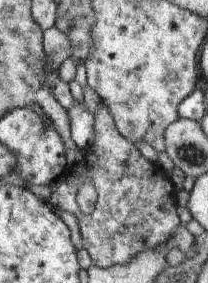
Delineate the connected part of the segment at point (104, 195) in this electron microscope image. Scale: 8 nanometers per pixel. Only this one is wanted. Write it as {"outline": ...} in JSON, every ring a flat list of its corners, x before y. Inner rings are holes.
{"outline":[[101,97,95,112,95,122,96,140,92,152,96,154,96,162,87,165,88,170,84,174,98,192,94,212,84,214,79,209,76,196,77,188,82,184,82,176,72,168,51,186,52,196,49,202,68,210,79,220,83,248,88,250,91,264,112,267,128,264,140,252,164,244,178,230,180,218,172,182,162,172,161,166,154,166,150,160,146,160,132,141,119,131,111,109,103,104]]}

